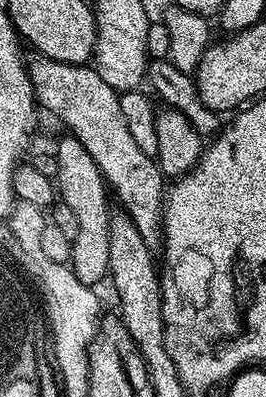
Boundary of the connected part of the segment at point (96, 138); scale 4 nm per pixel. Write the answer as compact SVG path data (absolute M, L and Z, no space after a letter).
M36 53L26 54L24 61L25 72L29 74L40 110L50 111L65 126L64 130L73 135L79 145L87 149L87 153L91 153L91 161L99 165L112 198L121 202L118 203L120 210L135 221L135 229L139 229L146 245L156 248L167 179L157 166L156 158L143 153L143 149L135 145L131 132L127 130L127 121L123 118L119 92L111 89L96 69L84 63L51 61L51 57Z

